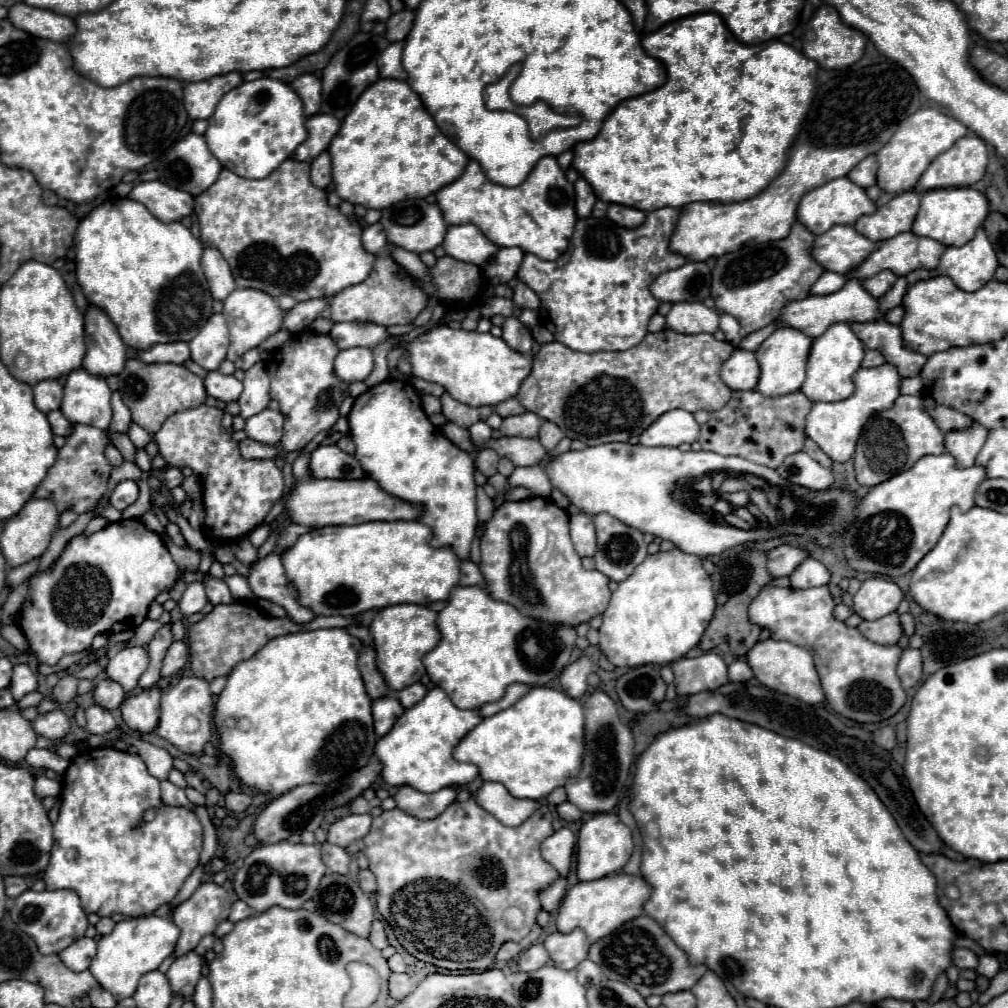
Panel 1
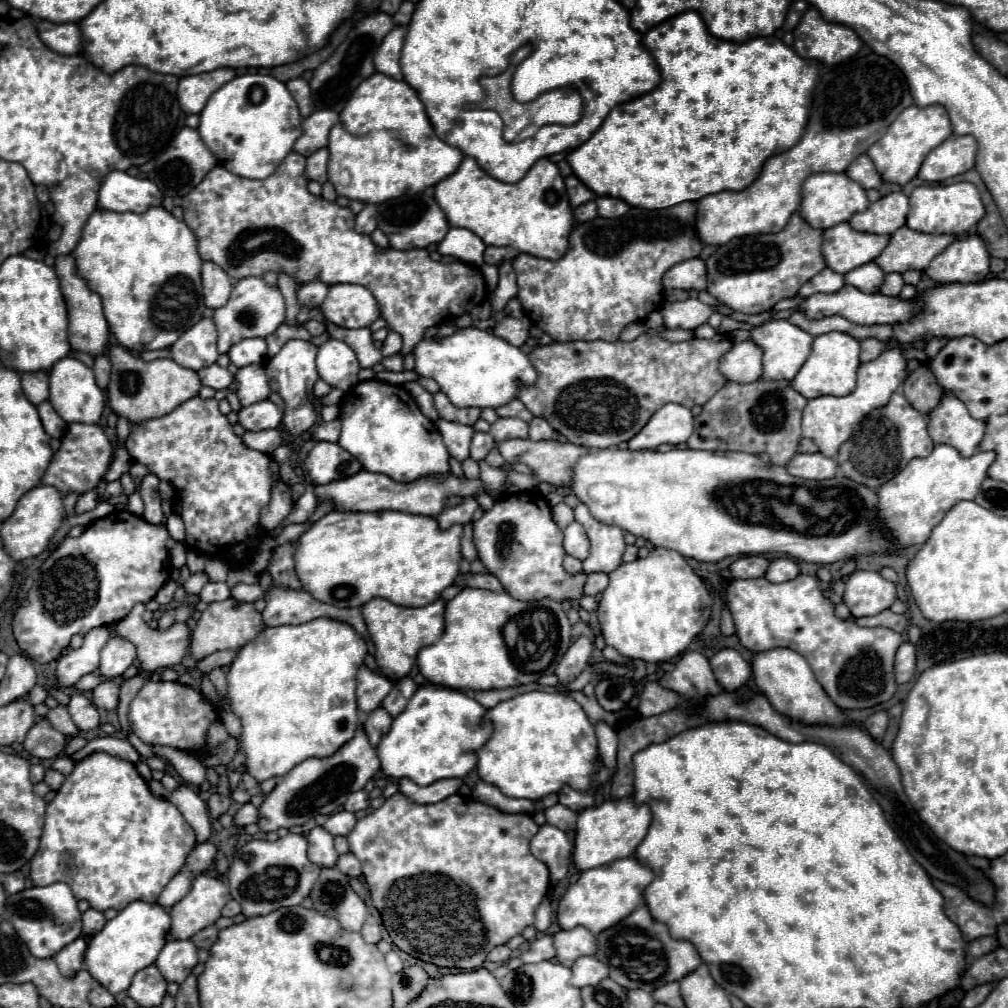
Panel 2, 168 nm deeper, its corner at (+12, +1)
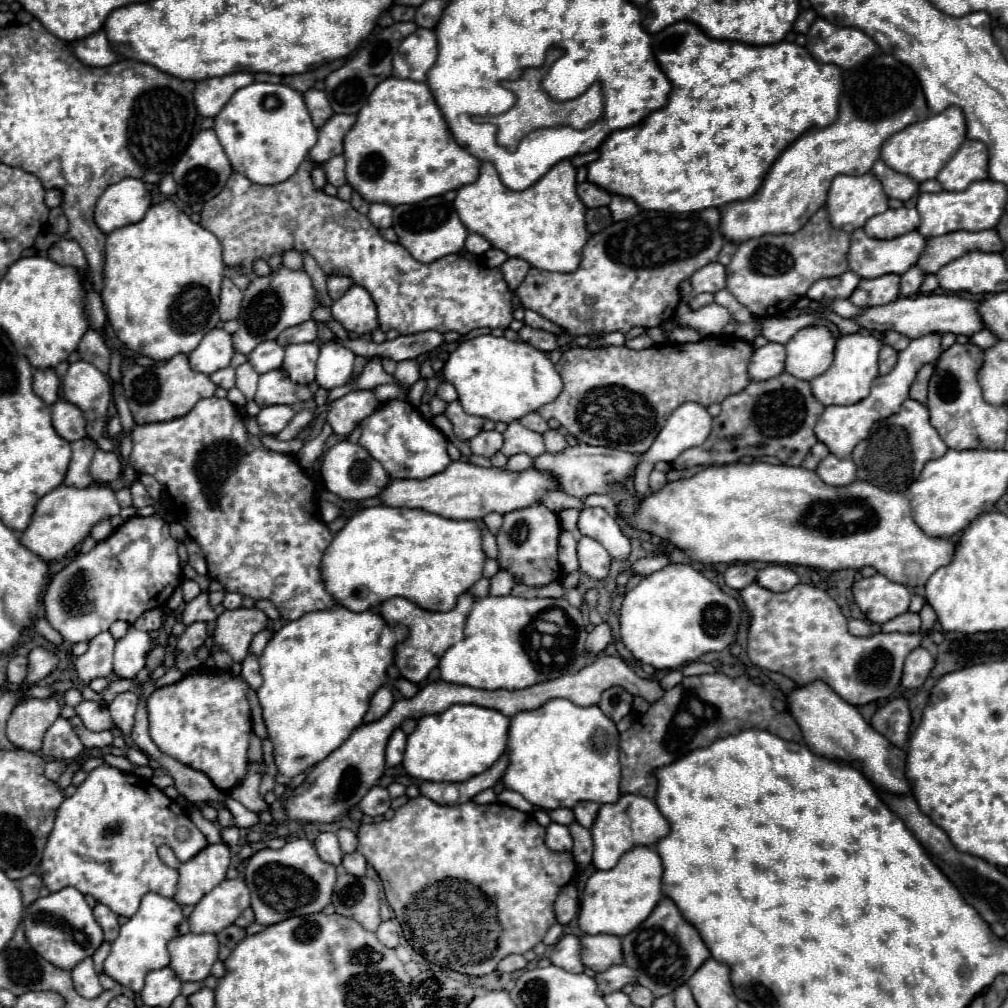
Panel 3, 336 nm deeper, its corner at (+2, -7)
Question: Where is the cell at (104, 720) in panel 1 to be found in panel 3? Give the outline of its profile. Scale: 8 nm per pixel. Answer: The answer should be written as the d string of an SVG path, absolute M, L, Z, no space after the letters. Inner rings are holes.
M83 700L77 708L77 716L83 720L85 728L89 730L109 730L113 726L113 720L109 716L109 710L105 702L93 702L93 700Z

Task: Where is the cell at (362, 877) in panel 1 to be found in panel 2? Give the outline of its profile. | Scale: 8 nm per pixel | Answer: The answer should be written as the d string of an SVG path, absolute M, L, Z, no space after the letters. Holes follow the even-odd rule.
M343 854L343 856L339 856L337 868L339 868L345 876L351 876L351 878L359 878L359 876L361 876L361 862L359 862L353 854Z

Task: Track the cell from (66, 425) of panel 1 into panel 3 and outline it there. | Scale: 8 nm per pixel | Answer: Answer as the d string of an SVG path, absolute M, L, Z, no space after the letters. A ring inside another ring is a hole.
M57 400L51 406L51 414L53 414L55 430L65 440L73 442L73 440L79 440L79 438L85 438L87 436L87 428L85 428L87 426L87 420L85 420L85 414L75 404L71 404L67 400Z

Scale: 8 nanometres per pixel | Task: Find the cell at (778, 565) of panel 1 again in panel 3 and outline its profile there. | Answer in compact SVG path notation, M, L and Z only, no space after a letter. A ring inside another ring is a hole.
M733 564L723 572L725 584L729 588L735 588L735 590L741 590L747 584L753 584L755 576L757 576L757 570L753 566L749 566L749 564Z

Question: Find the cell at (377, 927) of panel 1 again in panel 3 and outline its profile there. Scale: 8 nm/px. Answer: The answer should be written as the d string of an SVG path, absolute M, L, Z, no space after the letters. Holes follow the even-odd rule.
M397 918L381 922L381 926L377 928L377 936L379 936L381 944L387 944L389 948L397 948L403 938L403 930L401 930L401 924L397 922Z

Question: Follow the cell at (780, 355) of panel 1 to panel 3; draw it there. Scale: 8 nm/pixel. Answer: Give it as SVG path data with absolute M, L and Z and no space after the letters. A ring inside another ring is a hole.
M805 326L787 344L785 372L801 380L813 380L833 362L837 336L827 326Z

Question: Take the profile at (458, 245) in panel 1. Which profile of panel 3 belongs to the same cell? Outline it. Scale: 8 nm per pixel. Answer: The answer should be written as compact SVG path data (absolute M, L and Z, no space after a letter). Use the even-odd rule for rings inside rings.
M469 234L469 236L467 236L467 242L465 242L465 250L467 250L467 252L483 254L483 252L487 252L489 248L491 248L491 244L489 244L483 236L479 236L479 234Z

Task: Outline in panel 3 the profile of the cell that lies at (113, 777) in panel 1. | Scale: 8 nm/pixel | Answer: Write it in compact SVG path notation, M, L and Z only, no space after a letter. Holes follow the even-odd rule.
M103 764L91 770L85 782L77 786L75 794L65 798L57 808L55 826L47 838L41 858L43 884L49 888L49 892L59 892L67 886L73 886L81 894L91 894L97 902L107 904L115 914L131 918L139 908L141 896L145 896L147 892L159 892L161 896L171 898L177 892L179 872L159 860L157 848L161 844L173 848L179 862L187 862L207 846L207 838L191 822L185 808L181 808L175 800L167 798L149 780L135 774L125 774L109 764Z

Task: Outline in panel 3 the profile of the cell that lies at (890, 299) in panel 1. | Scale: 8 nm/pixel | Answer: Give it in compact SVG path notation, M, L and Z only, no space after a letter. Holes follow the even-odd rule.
M913 266L909 268L903 276L901 276L901 296L913 296L919 292L921 288L921 282L923 282L925 274L919 266Z

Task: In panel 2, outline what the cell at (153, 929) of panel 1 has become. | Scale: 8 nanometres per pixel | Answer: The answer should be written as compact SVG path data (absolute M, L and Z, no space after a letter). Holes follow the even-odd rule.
M137 900L137 902L129 904L125 910L121 910L113 920L109 920L103 926L103 930L97 932L89 940L87 950L83 954L85 968L111 994L125 992L129 988L133 976L157 960L157 954L161 952L161 948L167 942L169 926L171 926L171 920L169 920L169 914L165 908Z

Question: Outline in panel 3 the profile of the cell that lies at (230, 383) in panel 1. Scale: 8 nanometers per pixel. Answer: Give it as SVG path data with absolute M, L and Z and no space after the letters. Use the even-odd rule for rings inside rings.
M227 366L227 368L223 368L223 370L217 370L217 372L213 372L211 376L209 376L217 386L223 386L223 388L233 388L235 386L235 368L231 368L231 366Z

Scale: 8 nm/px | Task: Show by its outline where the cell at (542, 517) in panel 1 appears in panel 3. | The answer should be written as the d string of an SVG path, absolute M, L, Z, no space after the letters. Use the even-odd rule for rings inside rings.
M543 504L507 512L503 516L503 526L497 534L497 546L499 546L497 562L499 562L499 566L503 570L513 572L517 576L517 580L527 586L539 586L539 584L557 580L561 576L561 566L557 560L559 532L561 532L561 524L559 524L557 514L553 514Z

